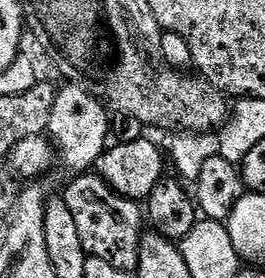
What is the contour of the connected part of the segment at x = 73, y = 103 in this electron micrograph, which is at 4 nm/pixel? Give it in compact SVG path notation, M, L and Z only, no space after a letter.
M71 83L75 84L60 87L55 93L49 136L57 149L58 159L62 163L64 160L72 168L72 173L83 174L96 167L103 149L108 147L111 121L108 109L99 97L94 96L82 83Z

